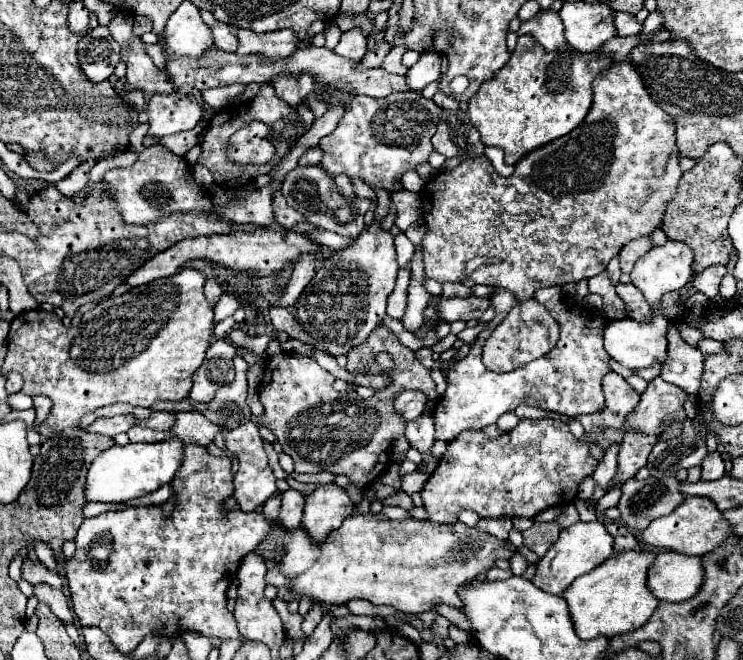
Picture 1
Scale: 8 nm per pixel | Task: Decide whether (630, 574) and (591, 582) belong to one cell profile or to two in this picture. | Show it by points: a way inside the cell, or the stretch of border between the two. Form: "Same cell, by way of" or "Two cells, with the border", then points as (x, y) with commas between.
Same cell, by way of (612, 570)

